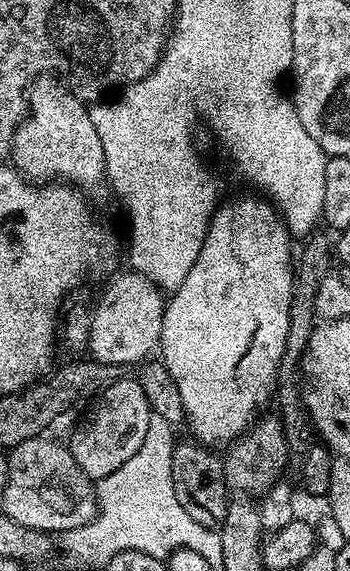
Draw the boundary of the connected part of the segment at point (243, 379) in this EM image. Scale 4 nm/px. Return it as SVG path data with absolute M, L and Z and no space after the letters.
M262 197L254 198L258 199L234 199L231 203L226 204L223 202L215 210L213 217L210 218L208 233L204 237L204 245L196 257L196 265L192 265L192 269L188 269L188 277L184 277L184 285L180 285L180 289L176 289L165 300L162 312L160 362L166 366L168 373L172 373L172 381L176 381L176 389L180 389L180 401L184 401L184 413L186 414L185 422L190 423L190 431L194 434L191 436L211 449L218 449L221 443L230 445L245 434L251 424L259 418L261 407L269 399L271 402L275 398L276 388L279 384L278 364L282 361L282 354L288 341L290 299L293 297L295 286L295 264L292 262L292 253L290 257L292 236L273 203Z

